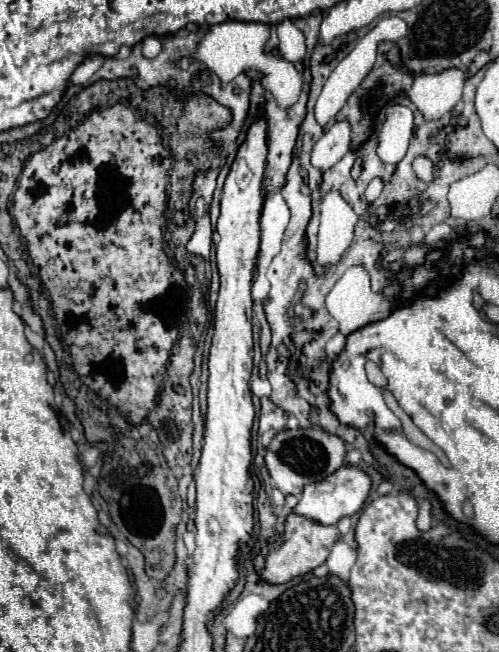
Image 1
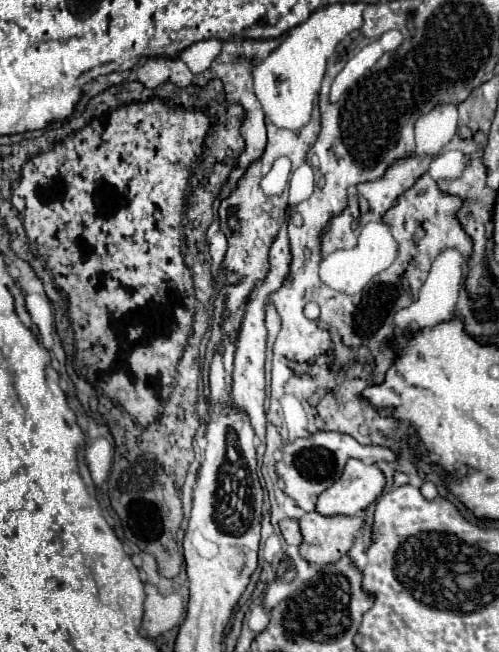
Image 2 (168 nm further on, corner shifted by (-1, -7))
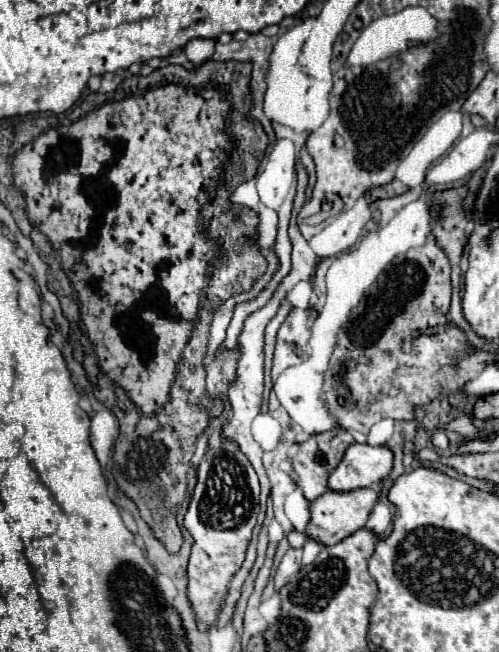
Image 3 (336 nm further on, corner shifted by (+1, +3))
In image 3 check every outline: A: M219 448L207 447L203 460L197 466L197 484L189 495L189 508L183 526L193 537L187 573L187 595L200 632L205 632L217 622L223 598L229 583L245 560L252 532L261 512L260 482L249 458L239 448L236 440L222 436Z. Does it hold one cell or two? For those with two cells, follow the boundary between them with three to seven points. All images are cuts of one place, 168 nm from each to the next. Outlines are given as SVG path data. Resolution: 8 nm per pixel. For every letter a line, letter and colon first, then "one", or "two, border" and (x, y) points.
A: one

